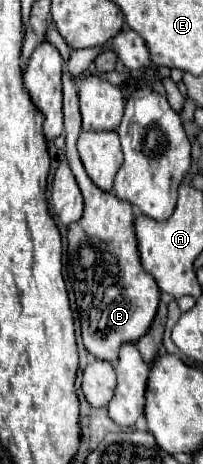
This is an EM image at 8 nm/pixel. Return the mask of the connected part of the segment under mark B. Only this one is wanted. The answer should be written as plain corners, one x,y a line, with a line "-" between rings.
67,68
63,70
63,114
67,134
67,160
85,198
85,214
77,224
69,226
67,234
67,276
79,310
85,350
99,360
117,362
119,348
123,344
135,344
141,336
147,334
159,308
159,286
155,278
151,278
149,272
145,272
141,266
133,206
119,202
119,198
111,192
99,190
83,170
77,154
77,138
81,132
79,94

